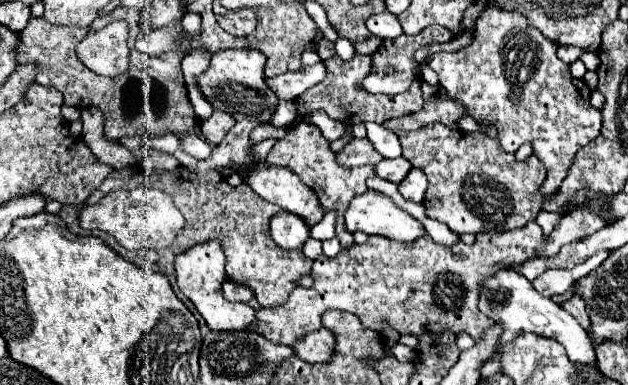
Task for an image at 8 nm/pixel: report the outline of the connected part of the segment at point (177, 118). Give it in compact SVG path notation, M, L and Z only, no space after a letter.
M99 16L89 28L79 26L59 26L41 18L31 18L27 28L23 30L23 44L17 48L19 58L35 58L41 66L35 82L45 86L55 86L65 102L83 106L99 106L105 114L105 140L119 142L123 136L141 136L155 134L161 136L165 132L173 134L191 134L197 132L199 122L193 110L193 104L187 96L181 60L183 50L173 50L161 56L145 56L135 46L131 46L131 68L119 78L105 78L91 72L77 56L77 44L87 36L87 32L95 32L101 26L109 24L107 16Z

